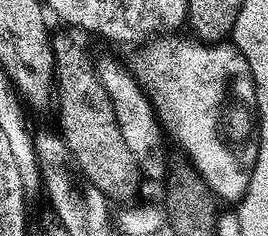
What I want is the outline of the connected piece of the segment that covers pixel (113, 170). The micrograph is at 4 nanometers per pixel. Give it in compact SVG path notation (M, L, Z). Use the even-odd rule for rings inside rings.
M70 26L60 28L50 38L54 63L54 98L60 113L58 133L76 162L76 168L94 188L100 189L109 199L128 198L142 182L136 157L122 144L122 134L114 120L114 112L102 84L96 79L94 66L84 51L90 41L87 30Z

